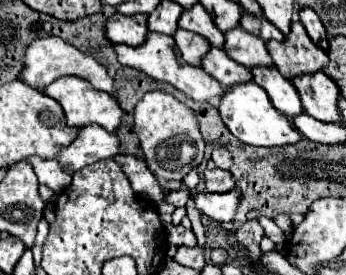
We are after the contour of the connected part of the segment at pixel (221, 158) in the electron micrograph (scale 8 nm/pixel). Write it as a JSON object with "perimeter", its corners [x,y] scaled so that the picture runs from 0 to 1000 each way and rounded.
{"perimeter":[[[618,538],[613,582],[618,582],[618,596],[624,596],[630,611],[642,611],[642,618],[665,618],[665,604],[671,604],[671,567],[665,567],[665,553],[647,545],[647,538]]]}

